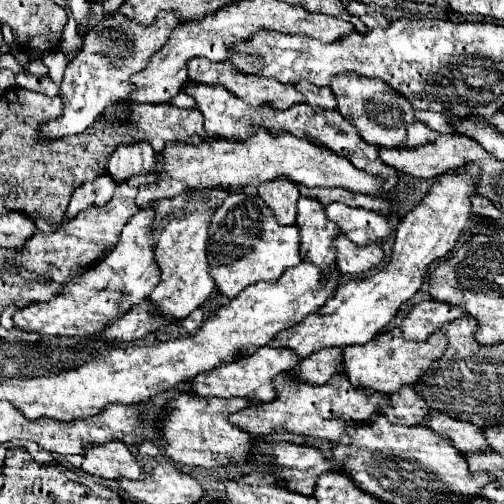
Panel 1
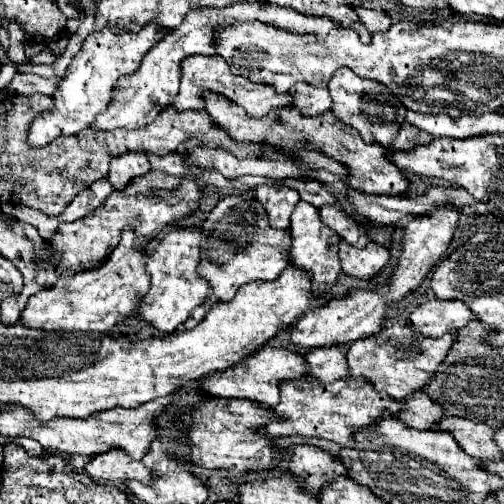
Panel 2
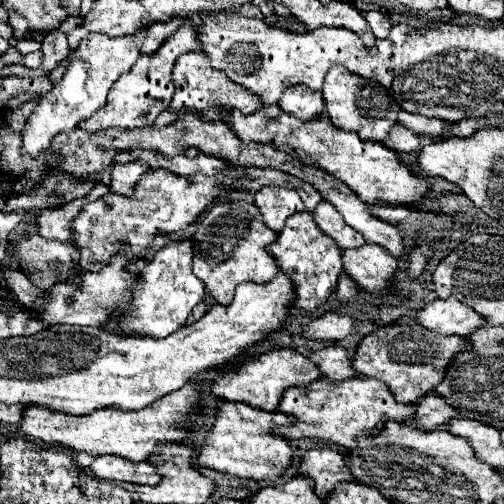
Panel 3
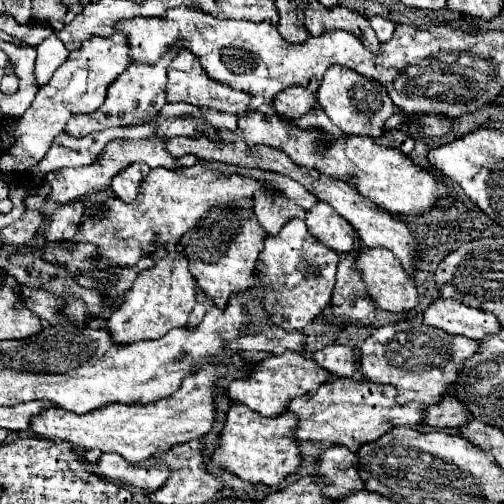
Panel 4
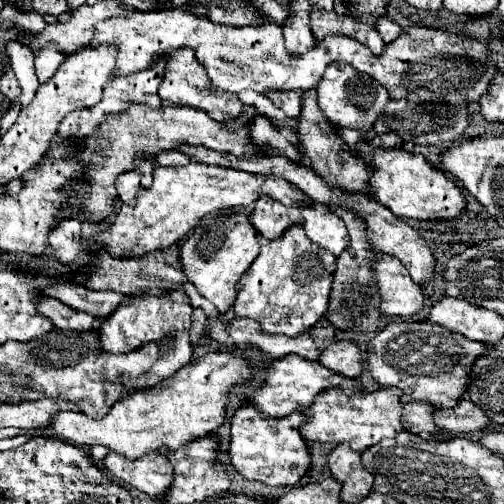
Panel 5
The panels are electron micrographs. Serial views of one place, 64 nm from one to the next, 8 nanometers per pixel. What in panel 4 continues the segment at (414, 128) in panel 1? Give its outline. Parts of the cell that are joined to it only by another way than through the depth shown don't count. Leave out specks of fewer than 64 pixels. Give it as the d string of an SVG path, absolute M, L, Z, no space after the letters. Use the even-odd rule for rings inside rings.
M388 130L388 132L384 132L384 136L376 138L376 144L392 146L392 148L404 150L406 154L410 154L410 152L414 150L414 140L412 140L412 138L408 138L406 134L402 134L400 130Z

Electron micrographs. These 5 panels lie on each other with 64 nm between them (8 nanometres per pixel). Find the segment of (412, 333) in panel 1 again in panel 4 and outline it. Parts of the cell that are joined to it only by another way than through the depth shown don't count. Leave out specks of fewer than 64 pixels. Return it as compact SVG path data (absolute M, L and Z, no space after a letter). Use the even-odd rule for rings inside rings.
M438 298L432 302L424 314L424 324L472 340L482 340L502 328L492 312L470 308L454 298Z

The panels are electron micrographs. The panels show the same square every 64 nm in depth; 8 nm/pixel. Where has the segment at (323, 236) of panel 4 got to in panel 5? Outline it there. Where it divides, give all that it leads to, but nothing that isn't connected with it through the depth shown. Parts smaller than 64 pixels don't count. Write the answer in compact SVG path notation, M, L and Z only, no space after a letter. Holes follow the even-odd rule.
M312 204L310 208L302 208L304 216L304 230L310 240L314 240L318 246L330 250L334 256L338 256L350 242L344 220L332 214L332 210L324 204Z

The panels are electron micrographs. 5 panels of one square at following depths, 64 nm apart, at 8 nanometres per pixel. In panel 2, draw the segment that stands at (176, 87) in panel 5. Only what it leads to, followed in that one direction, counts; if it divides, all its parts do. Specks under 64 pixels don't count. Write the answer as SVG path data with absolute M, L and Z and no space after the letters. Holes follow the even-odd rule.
M186 56L180 64L180 70L182 70L182 80L180 80L180 92L174 100L174 108L176 110L200 110L204 108L204 102L202 102L202 94L206 90L210 92L216 92L216 94L222 94L226 96L230 102L242 106L250 116L264 116L266 112L270 112L272 108L282 108L282 106L288 106L292 102L292 96L290 94L276 94L272 92L272 88L268 88L266 84L254 84L254 82L248 82L244 80L242 76L234 76L228 68L228 64L220 58L220 56Z

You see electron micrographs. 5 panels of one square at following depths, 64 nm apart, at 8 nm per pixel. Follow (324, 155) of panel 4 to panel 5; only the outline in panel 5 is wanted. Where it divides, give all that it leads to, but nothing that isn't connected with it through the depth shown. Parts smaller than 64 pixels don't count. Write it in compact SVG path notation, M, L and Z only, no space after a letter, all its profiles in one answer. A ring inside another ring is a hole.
M256 116L256 120L252 122L250 126L250 132L252 132L252 140L256 144L262 144L262 146L270 146L270 148L276 148L278 154L290 158L292 162L300 164L302 162L302 154L268 122L266 116ZM360 142L356 148L350 148L350 152L354 154L354 150L362 152L362 158L372 162L374 172L370 174L370 196L384 204L386 208L390 208L396 216L400 218L416 218L416 220L456 220L464 214L466 210L466 198L462 194L462 188L450 180L442 170L436 170L422 154L412 154L406 152L402 148L396 150L372 150L368 146L368 142Z

